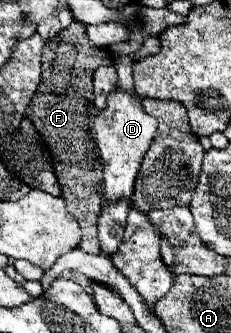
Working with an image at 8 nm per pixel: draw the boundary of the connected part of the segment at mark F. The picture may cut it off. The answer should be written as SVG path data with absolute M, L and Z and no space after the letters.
M73 22L69 28L57 32L51 40L47 40L41 56L43 76L33 100L25 112L25 116L35 124L37 132L47 142L57 180L63 190L63 198L67 202L69 212L77 218L83 240L79 244L81 250L89 254L99 254L99 238L97 238L97 218L101 214L101 156L97 152L97 144L93 140L93 118L97 116L97 108L93 104L93 72L99 66L113 64L107 50L97 48L85 34L85 24Z

